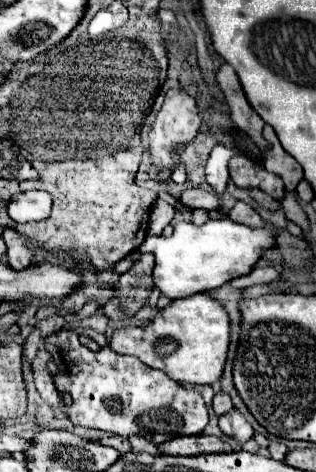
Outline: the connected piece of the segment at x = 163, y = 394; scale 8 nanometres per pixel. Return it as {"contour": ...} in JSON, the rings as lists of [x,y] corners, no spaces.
{"contour":[[[72,330],[50,334],[44,338],[44,348],[58,366],[52,380],[60,398],[64,400],[64,394],[72,398],[70,406],[62,402],[62,412],[74,426],[106,430],[118,436],[138,434],[154,444],[162,444],[168,438],[202,434],[208,424],[208,410],[196,390],[168,380],[164,372],[148,368],[136,356],[124,356],[112,348],[92,352],[80,344],[78,334]]]}

